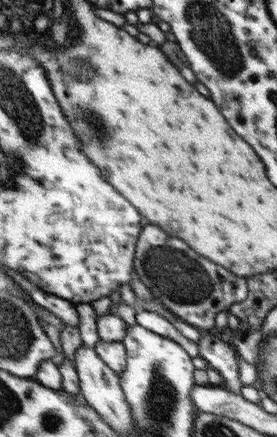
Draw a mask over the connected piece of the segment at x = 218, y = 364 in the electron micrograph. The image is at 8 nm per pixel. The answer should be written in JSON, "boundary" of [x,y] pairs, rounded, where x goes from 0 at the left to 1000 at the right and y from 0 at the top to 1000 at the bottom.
{"boundary":[[[751,760],[711,776],[718,785],[718,817],[747,828],[747,840],[776,844],[809,867],[805,886],[863,902],[870,899],[870,867],[863,867],[863,835],[856,835],[856,808],[819,773],[801,776],[787,764],[758,767]]]}

